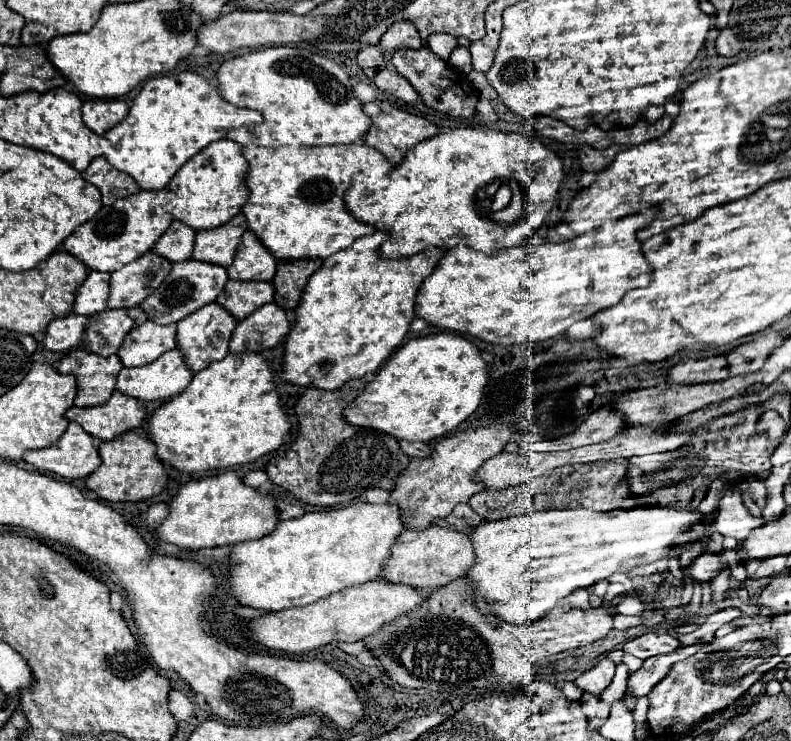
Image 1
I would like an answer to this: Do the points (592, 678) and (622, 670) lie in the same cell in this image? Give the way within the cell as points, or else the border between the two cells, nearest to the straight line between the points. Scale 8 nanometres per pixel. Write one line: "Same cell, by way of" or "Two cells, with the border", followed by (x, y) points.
Two cells, with the border (599, 696), (611, 684), (615, 674), (616, 666)

